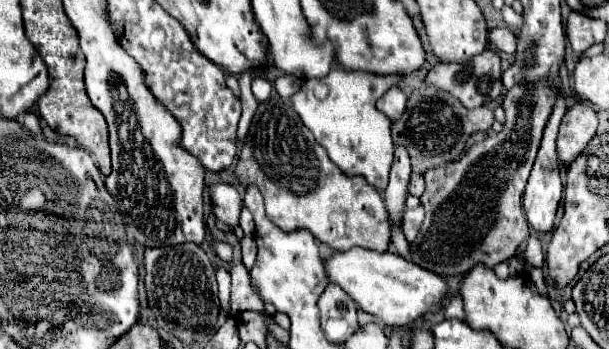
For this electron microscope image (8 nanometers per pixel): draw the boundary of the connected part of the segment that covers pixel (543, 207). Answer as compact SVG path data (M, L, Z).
M559 95L557 101L555 101L555 109L553 109L553 113L551 113L551 117L549 117L549 121L545 125L541 147L539 147L535 165L531 169L529 183L527 183L525 193L523 193L523 209L525 209L527 223L529 223L531 229L541 231L541 233L547 233L547 231L553 229L557 207L559 207L561 193L563 193L563 183L561 183L561 173L559 173L559 159L557 159L557 151L555 151L557 129L559 129L559 123L563 119L563 113L565 113L565 99L563 99L563 95Z

